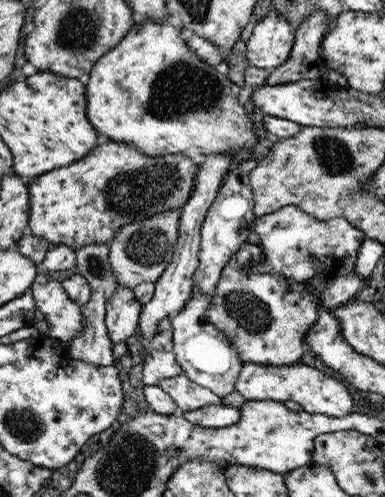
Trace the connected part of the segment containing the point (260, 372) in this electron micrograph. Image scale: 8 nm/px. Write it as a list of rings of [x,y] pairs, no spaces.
[[[303,362],[279,367],[246,363],[244,374],[239,375],[240,382],[235,382],[235,390],[240,392],[246,401],[273,400],[283,403],[292,400],[298,402],[304,411],[310,414],[327,414],[336,418],[348,416],[353,412],[354,400],[346,386],[330,374]]]

